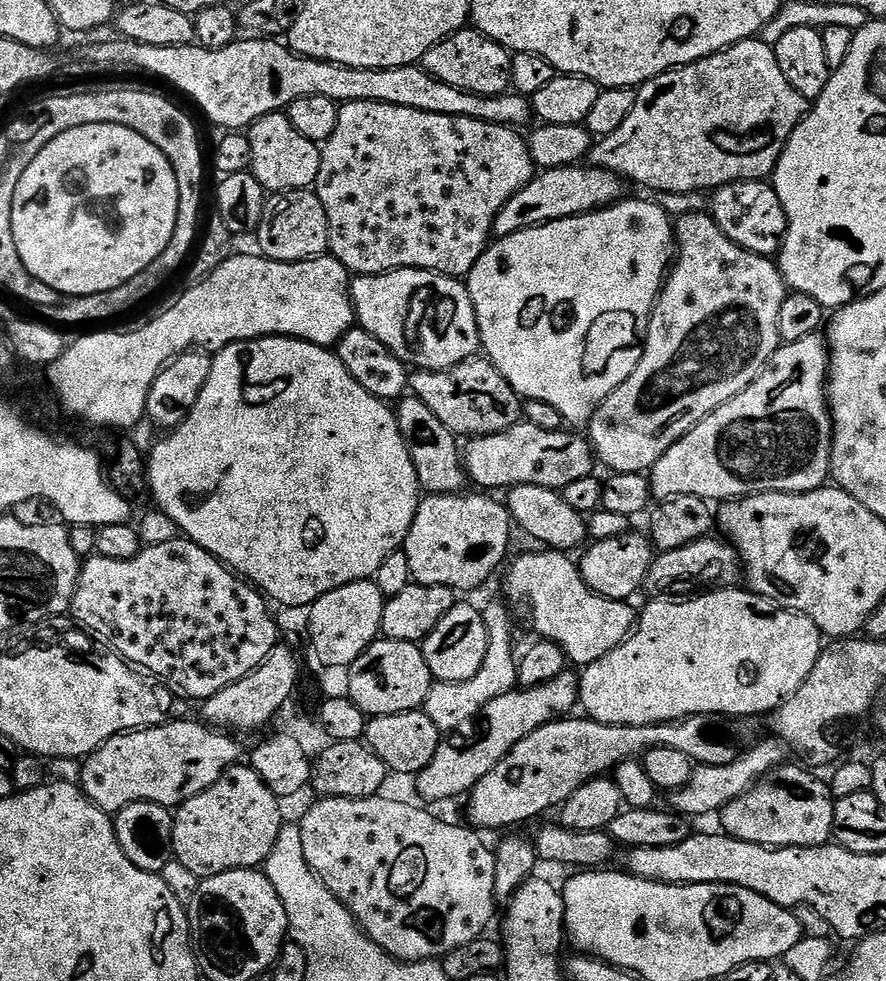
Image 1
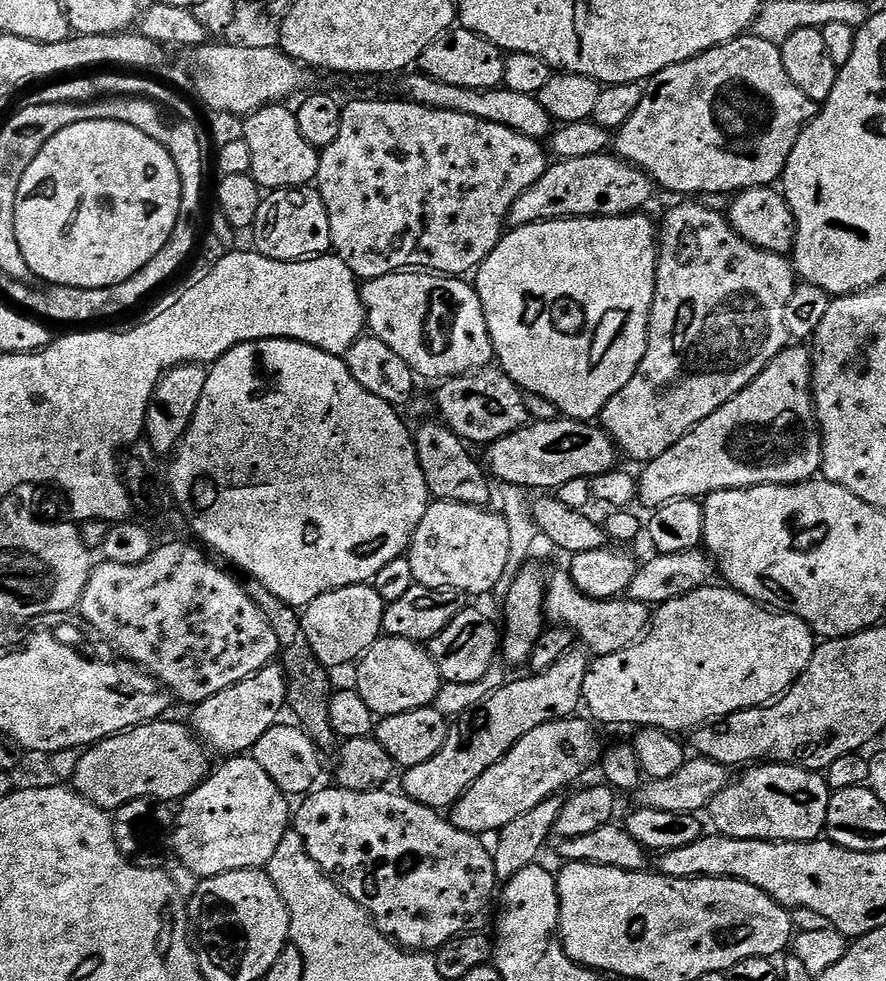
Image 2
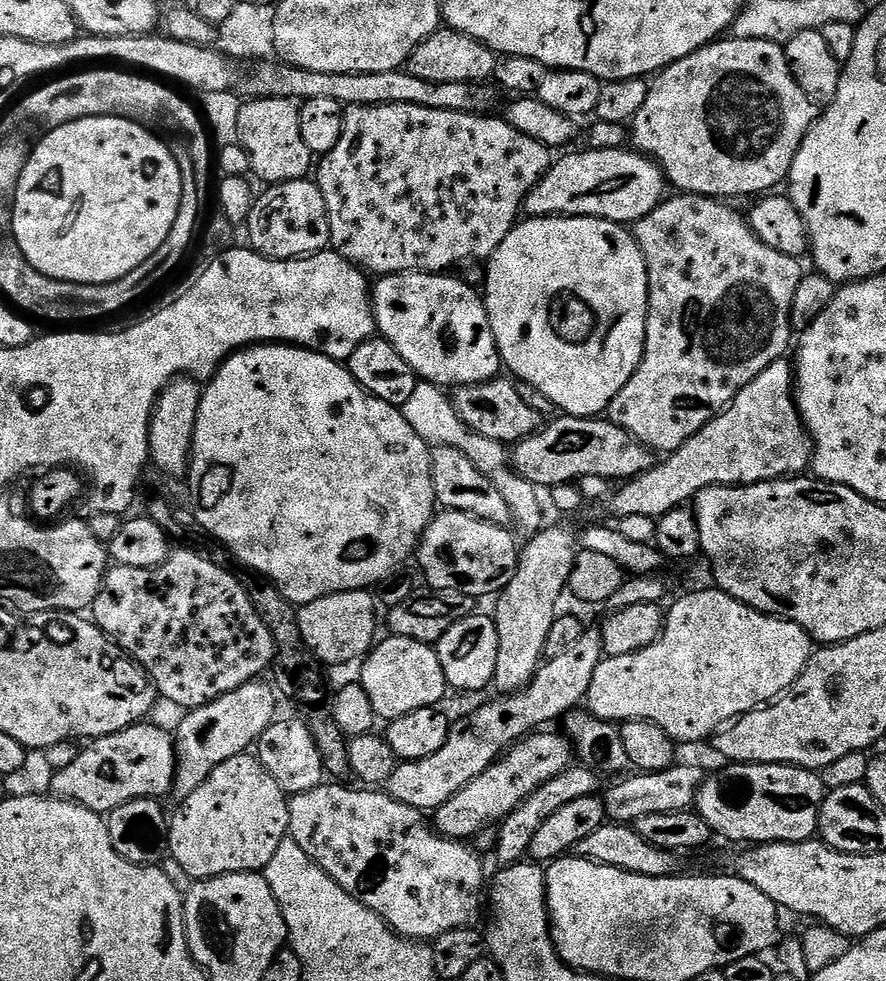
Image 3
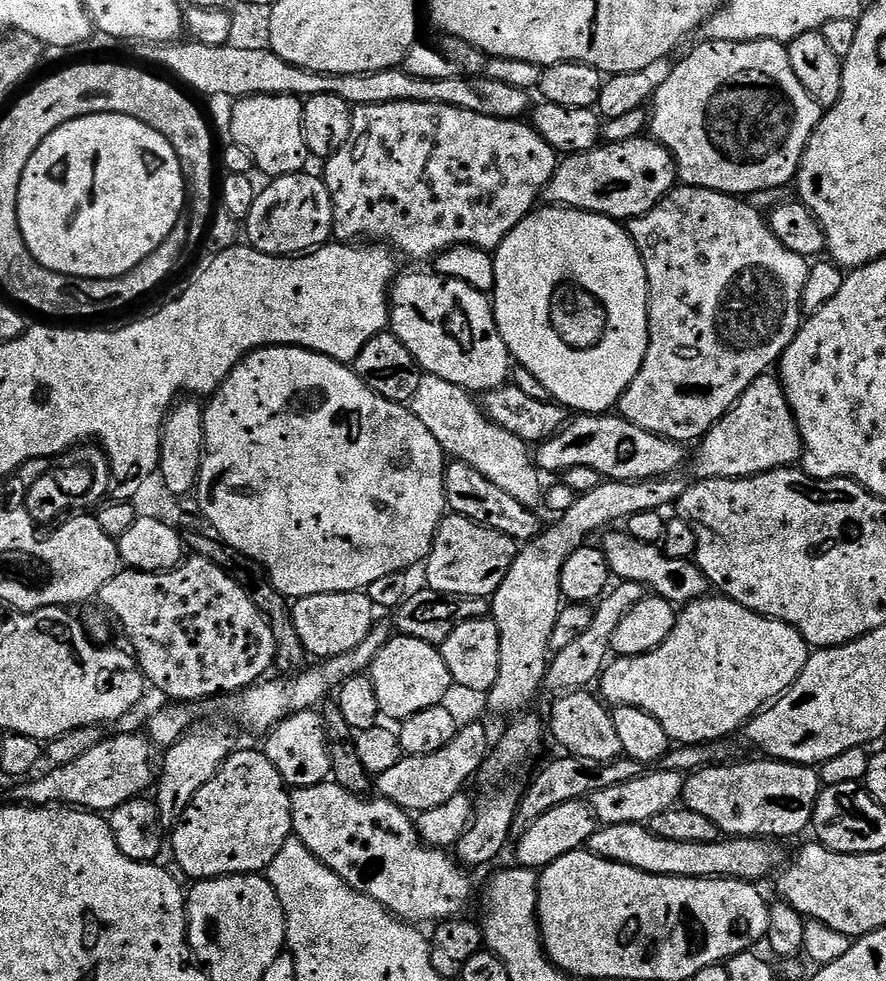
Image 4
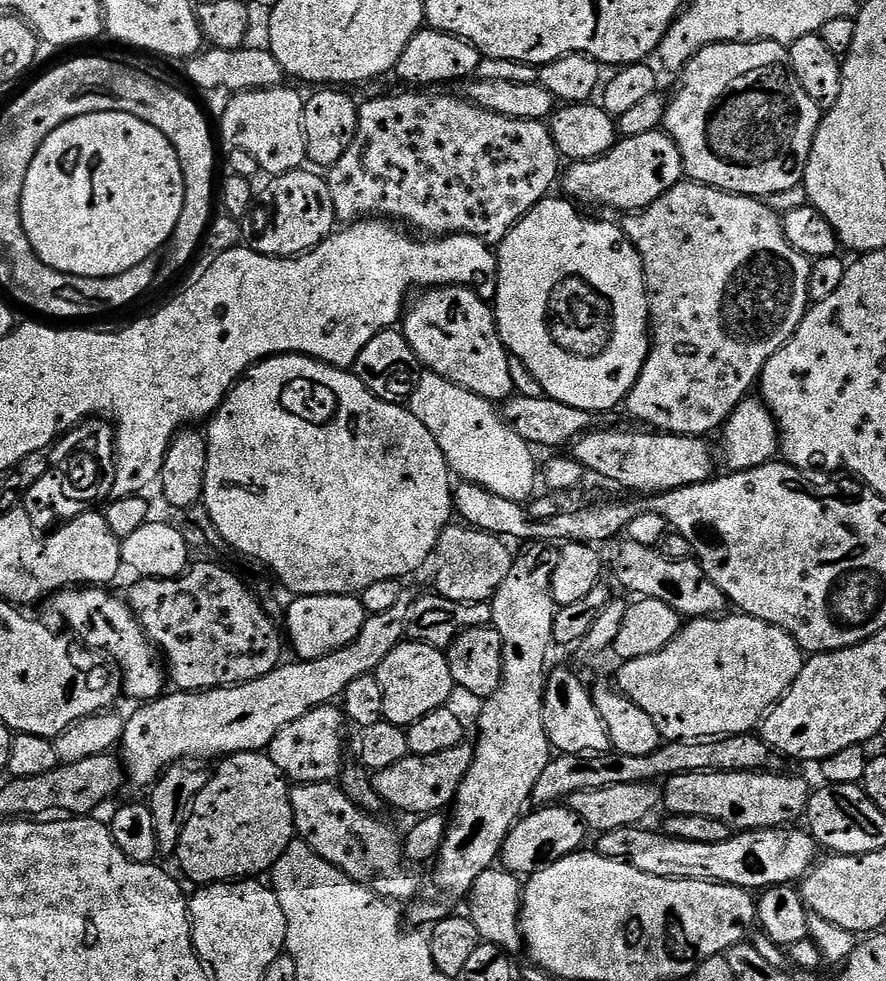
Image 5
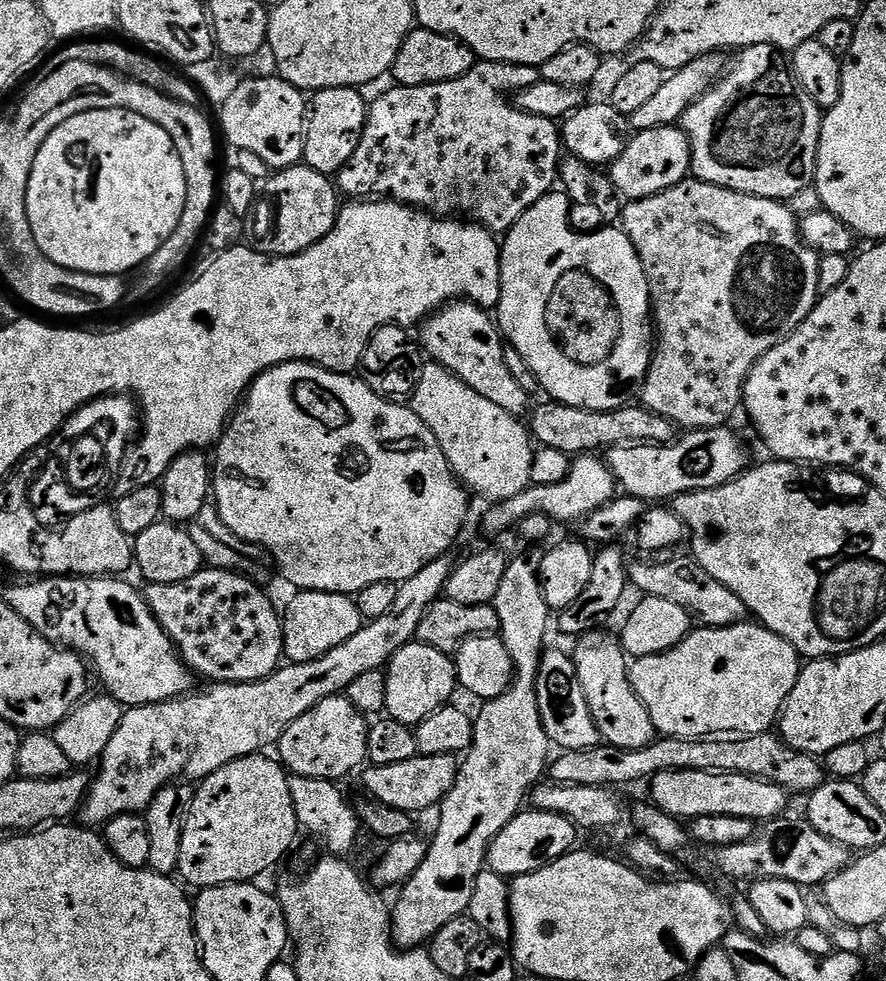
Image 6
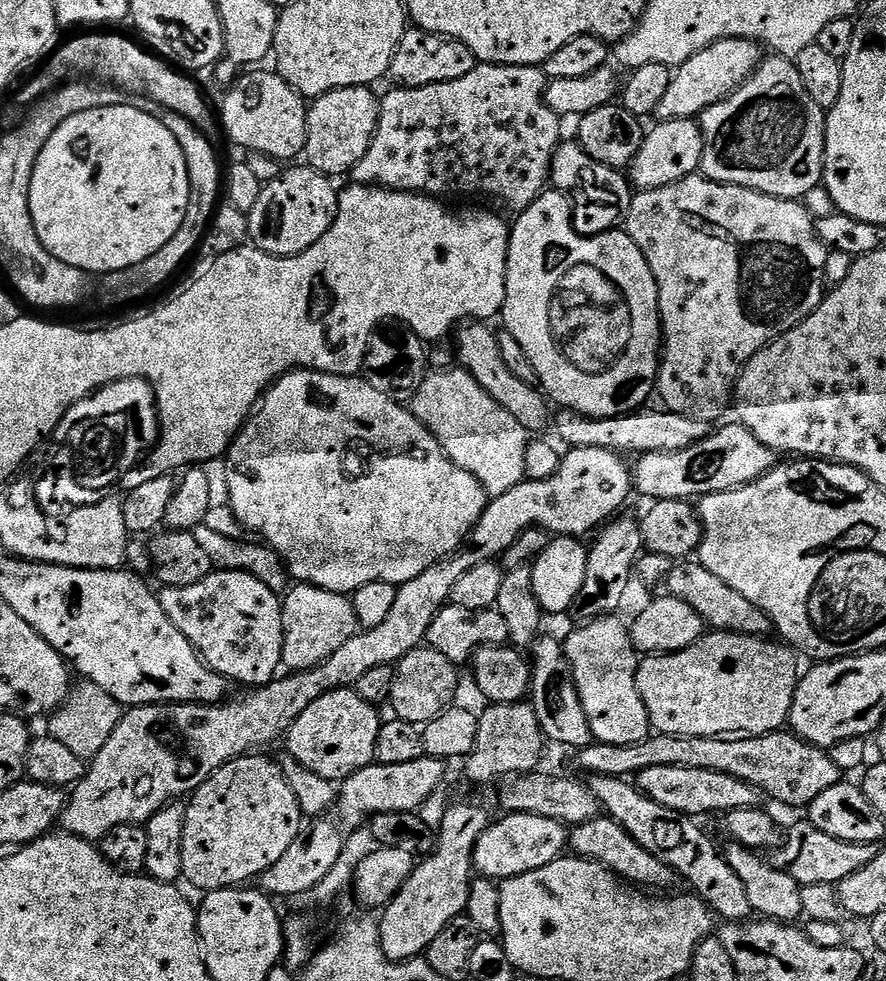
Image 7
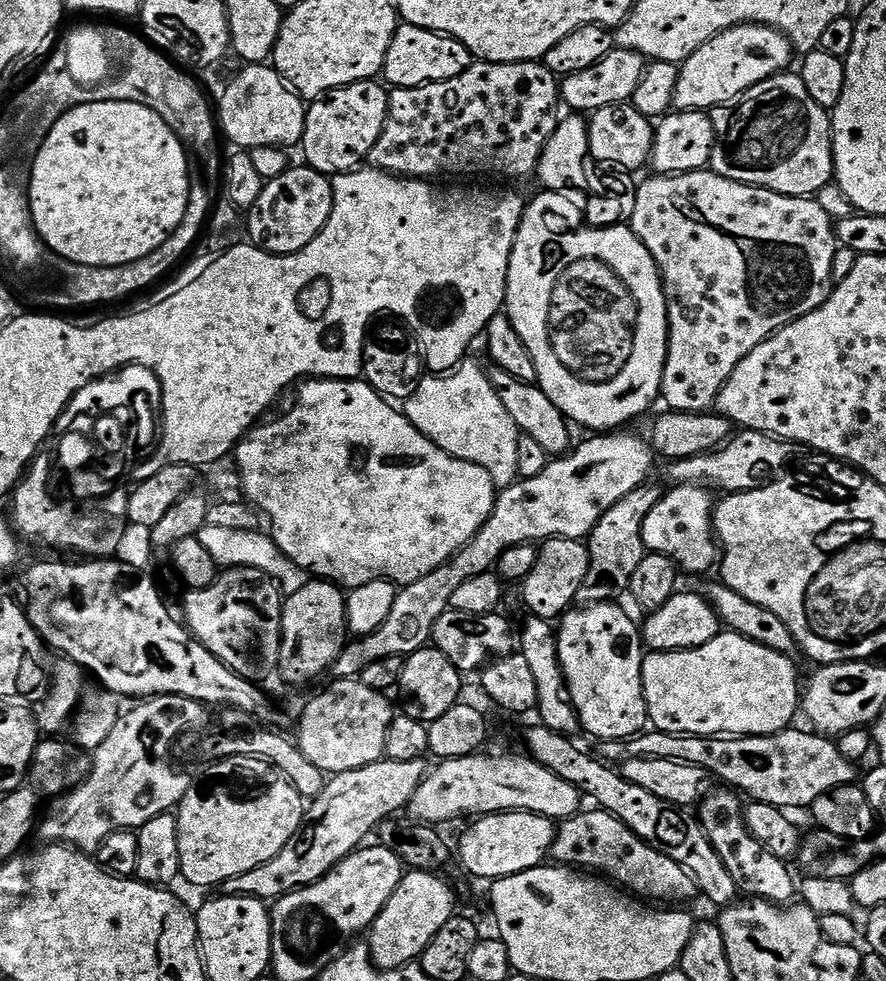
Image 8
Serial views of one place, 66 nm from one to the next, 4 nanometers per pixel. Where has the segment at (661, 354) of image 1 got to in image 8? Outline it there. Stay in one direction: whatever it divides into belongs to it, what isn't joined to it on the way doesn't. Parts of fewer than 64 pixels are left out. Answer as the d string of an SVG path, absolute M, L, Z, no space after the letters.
M711 170L687 172L681 176L662 176L659 174L651 177L639 185L636 189L636 201L634 202L634 214L630 221L630 227L634 235L650 250L654 262L660 268L660 279L664 281L664 296L668 299L668 353L666 354L666 366L662 378L662 400L671 411L674 412L707 412L713 407L726 382L734 374L738 362L750 354L762 342L766 342L778 330L782 330L790 322L818 310L828 300L828 293L834 287L832 267L834 266L834 254L838 247L836 229L833 218L822 210L822 206L816 198L807 196L787 196L778 194L774 190L755 188L742 182L734 182L730 178L722 178Z

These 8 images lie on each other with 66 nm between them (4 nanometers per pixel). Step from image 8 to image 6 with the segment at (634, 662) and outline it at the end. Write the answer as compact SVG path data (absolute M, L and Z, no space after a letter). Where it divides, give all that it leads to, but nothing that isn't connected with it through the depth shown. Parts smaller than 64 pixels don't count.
M604 630L579 637L580 644L574 651L578 678L590 706L590 714L600 731L600 739L605 744L622 750L638 750L657 739L658 733L646 706L636 696L630 679L630 660L623 644L615 635L607 636Z

